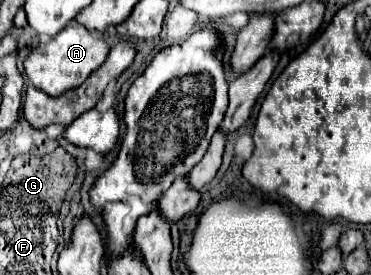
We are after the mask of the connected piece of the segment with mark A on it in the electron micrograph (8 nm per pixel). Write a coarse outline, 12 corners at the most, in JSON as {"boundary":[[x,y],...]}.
{"boundary":[[72,21],[24,59],[50,97],[82,85],[110,47]]}

